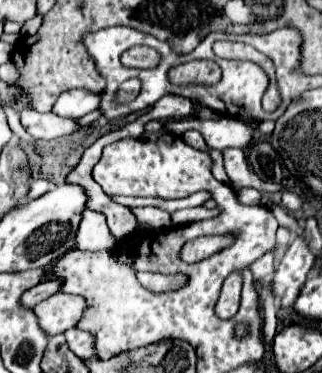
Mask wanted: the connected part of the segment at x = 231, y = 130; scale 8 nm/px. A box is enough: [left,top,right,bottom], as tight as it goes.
[161,116,253,150]

